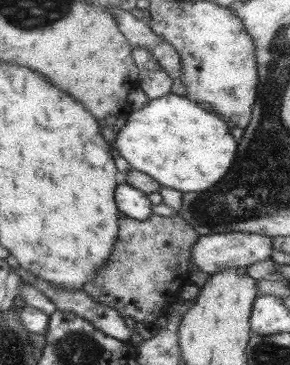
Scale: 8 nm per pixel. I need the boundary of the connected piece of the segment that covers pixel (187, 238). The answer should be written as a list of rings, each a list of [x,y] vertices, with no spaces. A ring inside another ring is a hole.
[[[150,214],[144,221],[120,218],[117,221],[118,235],[112,243],[110,255],[96,269],[94,278],[88,281],[81,290],[94,302],[114,309],[123,319],[130,318],[136,323],[155,323],[159,317],[166,317],[171,305],[179,300],[181,288],[189,281],[190,247],[198,239],[199,234],[192,229],[178,214],[174,216],[158,216]]]

